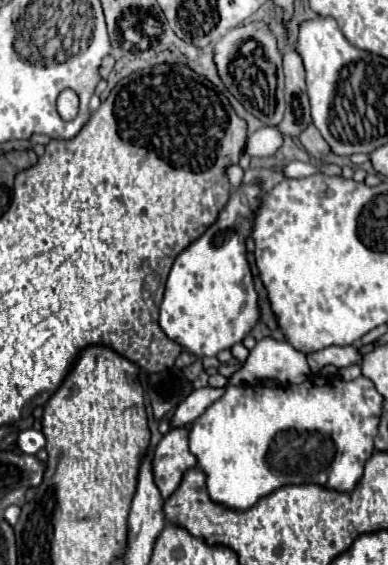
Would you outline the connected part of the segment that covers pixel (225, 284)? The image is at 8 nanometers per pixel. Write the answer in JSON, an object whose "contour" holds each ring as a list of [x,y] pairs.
{"contour":[[[255,186],[235,188],[231,192],[227,206],[219,212],[219,220],[211,228],[207,228],[207,232],[199,240],[195,240],[189,248],[185,248],[177,256],[169,272],[165,296],[161,304],[159,326],[173,342],[177,342],[181,348],[195,354],[197,358],[217,356],[221,350],[241,342],[259,320],[257,292],[253,288],[253,276],[245,258],[245,238],[251,234],[251,224],[253,224],[257,206],[259,206],[259,198],[257,198]]]}

